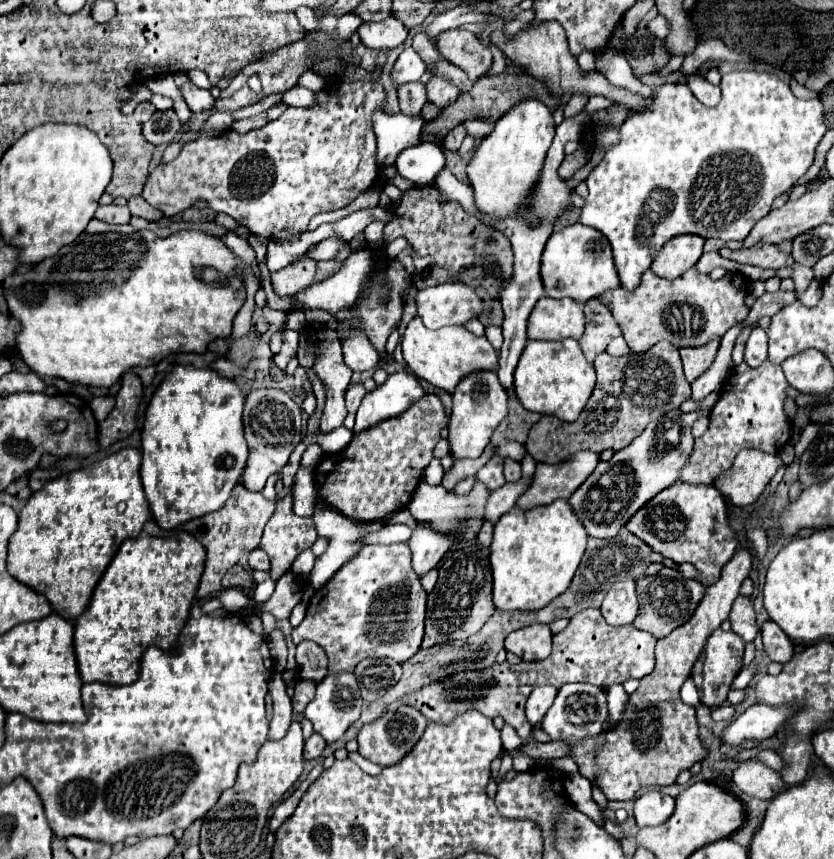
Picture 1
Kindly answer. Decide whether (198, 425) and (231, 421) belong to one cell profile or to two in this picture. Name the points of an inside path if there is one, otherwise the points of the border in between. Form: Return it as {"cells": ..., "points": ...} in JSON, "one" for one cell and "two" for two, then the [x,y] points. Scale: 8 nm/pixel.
{"cells":"one","points":[[215,426]]}

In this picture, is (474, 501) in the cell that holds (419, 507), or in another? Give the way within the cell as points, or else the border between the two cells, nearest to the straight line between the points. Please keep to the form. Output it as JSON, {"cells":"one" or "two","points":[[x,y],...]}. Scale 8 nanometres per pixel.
{"cells":"one","points":[[446,504]]}

